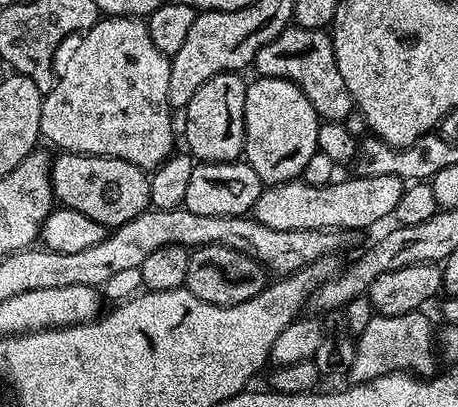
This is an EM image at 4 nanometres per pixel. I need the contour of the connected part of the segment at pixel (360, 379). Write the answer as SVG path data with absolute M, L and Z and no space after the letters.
M421 311L411 314L374 314L365 330L356 336L356 355L347 376L348 380L352 384L366 383L375 377L390 375L391 372L397 371L414 373L421 377L435 375L435 327L433 331L430 321L424 315Z

